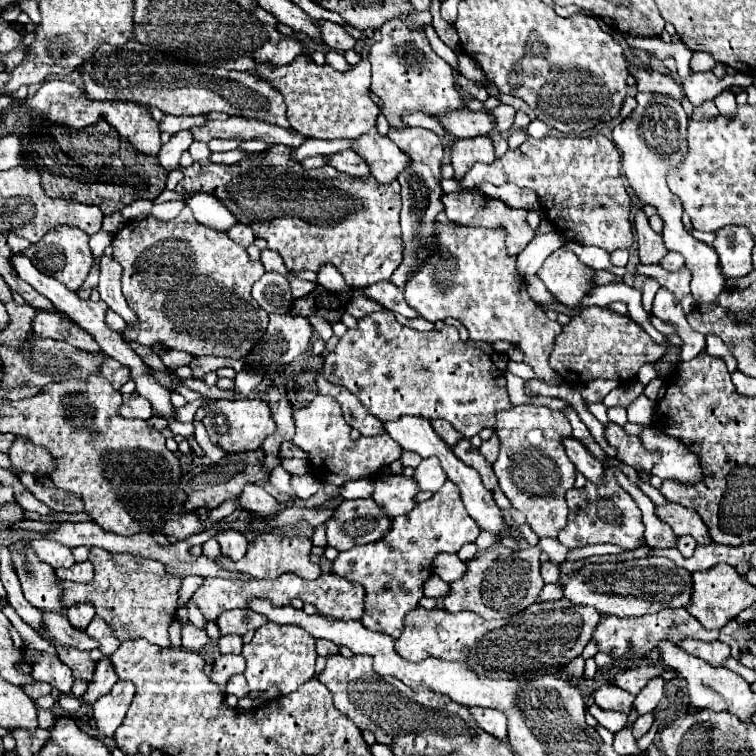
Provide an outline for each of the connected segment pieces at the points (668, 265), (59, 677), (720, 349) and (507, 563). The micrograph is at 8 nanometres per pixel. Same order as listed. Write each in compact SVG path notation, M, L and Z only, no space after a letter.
M668 252L666 260L662 260L660 266L666 268L666 270L670 270L670 272L678 272L678 270L684 268L684 256L678 254L678 252Z
M44 654L42 658L38 658L34 662L32 676L38 682L48 682L52 688L60 690L62 694L72 694L74 676L72 676L70 668L50 654Z
M708 334L708 336L706 336L706 352L708 352L708 354L722 356L722 360L728 364L728 370L730 370L730 372L736 372L736 370L738 370L736 358L730 354L730 350L726 348L726 344L724 344L718 336L714 336L714 334Z
M496 544L472 560L466 560L466 572L450 584L450 592L442 598L444 610L460 612L472 610L484 620L510 618L536 602L544 580L540 578L540 548L530 546L524 550L512 550Z

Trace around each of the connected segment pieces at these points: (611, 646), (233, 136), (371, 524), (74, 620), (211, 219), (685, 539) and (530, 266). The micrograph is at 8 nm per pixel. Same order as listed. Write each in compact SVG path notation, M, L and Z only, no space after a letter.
M670 608L670 610L648 614L642 618L606 616L606 618L600 618L600 622L592 634L592 640L596 642L598 650L612 656L620 670L632 666L632 662L626 658L628 652L634 652L636 656L646 656L650 650L654 650L664 640L672 640L674 644L678 644L684 638L696 638L696 640L712 642L718 638L718 630L704 630L702 624L698 624L698 620L694 620L694 616L690 616L684 608Z
M228 118L226 122L212 122L208 120L204 126L190 128L194 140L210 142L212 138L224 138L224 140L260 140L266 144L286 144L286 146L300 146L306 138L298 132L290 132L286 128L248 120L248 118Z
M372 498L366 500L342 500L334 508L334 516L322 524L328 534L328 546L336 550L350 550L354 544L370 544L380 540L390 526L390 518L382 516L382 510L374 504Z
M76 604L76 606L70 606L66 610L66 616L68 616L70 624L74 628L78 628L78 630L86 630L88 624L90 624L90 620L94 618L94 614L96 612L94 612L94 608L90 604Z
M196 194L188 200L188 204L194 218L216 232L228 232L232 226L236 226L236 218L212 194Z
M680 536L678 538L678 546L676 546L684 558L690 558L694 554L694 548L696 548L696 540L690 538L690 536Z
M548 232L544 236L536 236L526 250L518 256L516 268L522 278L530 278L532 274L538 272L538 268L544 264L544 260L550 256L550 252L558 250L564 244L564 238L558 232Z

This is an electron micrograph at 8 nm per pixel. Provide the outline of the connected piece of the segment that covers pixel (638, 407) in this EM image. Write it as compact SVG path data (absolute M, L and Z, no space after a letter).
M642 394L640 398L636 398L628 406L628 422L632 422L632 424L650 424L654 408L656 408L656 402L652 402L648 396Z

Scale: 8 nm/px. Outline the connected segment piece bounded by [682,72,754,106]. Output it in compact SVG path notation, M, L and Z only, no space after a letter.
M700 72L700 74L690 74L686 80L682 80L682 90L694 106L700 106L706 100L714 100L728 86L747 87L752 85L753 81L753 76L742 72L738 72L736 76L724 76L724 78L716 78L712 72Z

